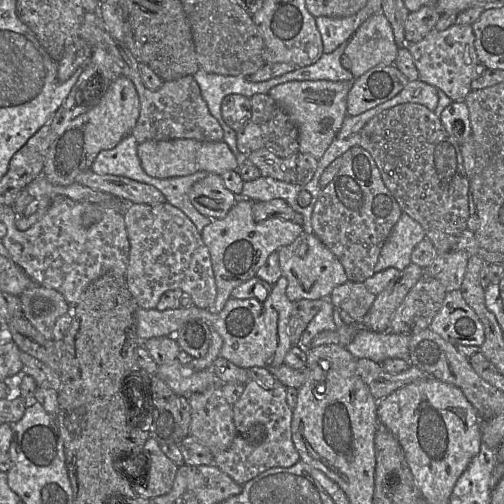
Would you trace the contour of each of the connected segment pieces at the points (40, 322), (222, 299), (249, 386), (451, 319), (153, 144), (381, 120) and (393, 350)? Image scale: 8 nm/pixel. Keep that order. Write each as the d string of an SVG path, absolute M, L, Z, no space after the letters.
M33 283L18 296L22 317L47 340L53 340L53 328L56 321L71 312L71 305L58 291Z
M238 197L224 218L211 220L200 232L210 254L217 289L216 300L208 308L212 314L219 314L223 310L226 302L232 297L234 288L257 277L258 269L271 253L291 244L303 233L302 226L293 221L279 218L256 221L252 214L252 202L249 199Z
M250 380L245 384L240 399L232 405L236 435L228 449L213 456L213 464L230 476L237 484L244 485L270 468L289 468L301 460L292 439L293 410L287 403L286 388L283 384L280 384L269 390L254 380Z
M460 290L446 293L441 308L428 328L454 346L481 347L485 341L484 326Z
M194 139L150 140L138 144L137 154L144 171L158 179L188 176L199 171L217 175L230 170L238 171L238 158L223 140L219 142Z
M404 103L386 109L371 118L362 128L360 132L359 146L371 154L379 169L385 186L395 197L401 210L422 226L426 237L431 240L437 253L442 254L456 251L456 244L462 232L467 229L467 222L470 216L468 204L469 179L463 167L460 145L448 134L441 122L441 119L435 115L434 111L431 111L427 107L417 103Z
M363 328L345 348L357 359L366 358L381 364L393 358L409 361L408 342L409 335L389 331L378 333Z

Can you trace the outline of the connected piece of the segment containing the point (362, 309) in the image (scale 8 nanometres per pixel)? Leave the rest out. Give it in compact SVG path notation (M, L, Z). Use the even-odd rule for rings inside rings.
M348 280L333 289L329 300L336 308L347 312L355 321L361 321L376 297L367 290L364 283Z

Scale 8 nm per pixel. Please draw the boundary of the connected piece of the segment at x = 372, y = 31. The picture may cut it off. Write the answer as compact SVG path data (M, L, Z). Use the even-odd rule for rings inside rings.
M379 12L360 25L347 41L344 54L351 60L353 78L357 78L375 66L393 65L398 50L392 26Z

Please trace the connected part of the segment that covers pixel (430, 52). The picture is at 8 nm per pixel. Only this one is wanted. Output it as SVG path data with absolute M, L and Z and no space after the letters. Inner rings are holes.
M455 24L448 29L433 29L422 40L410 43L410 51L419 73L419 79L442 90L452 102L465 102L472 90L471 83L487 69L478 59L472 25Z

